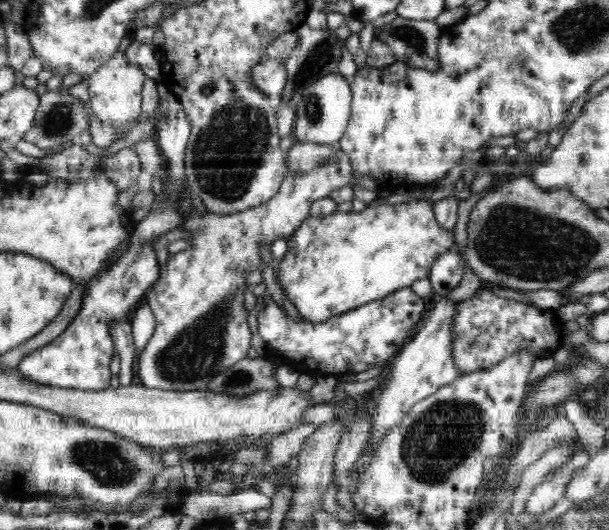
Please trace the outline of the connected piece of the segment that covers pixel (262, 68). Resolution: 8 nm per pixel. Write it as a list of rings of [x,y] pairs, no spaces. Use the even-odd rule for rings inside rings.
[[[265,56],[251,70],[251,79],[253,79],[253,86],[263,94],[282,96],[282,92],[287,86],[287,70],[283,63]]]

